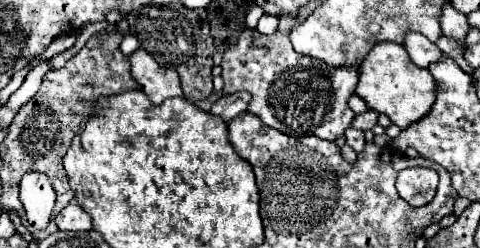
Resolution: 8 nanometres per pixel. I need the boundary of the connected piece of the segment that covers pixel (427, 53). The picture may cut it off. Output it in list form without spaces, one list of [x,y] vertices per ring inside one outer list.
[[[408,34],[404,48],[408,52],[408,56],[412,58],[412,62],[420,68],[428,68],[432,62],[440,62],[442,60],[442,52],[436,44],[432,44],[428,38],[422,38],[422,34]]]

